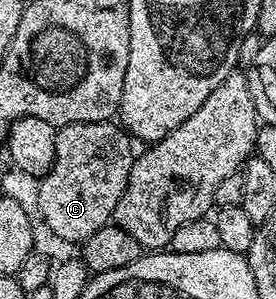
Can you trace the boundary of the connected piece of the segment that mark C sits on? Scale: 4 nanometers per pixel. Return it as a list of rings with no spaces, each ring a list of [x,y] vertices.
[[[110,120],[73,122],[62,126],[57,129],[56,158],[52,168],[37,183],[38,210],[42,213],[47,228],[56,237],[63,238],[66,242],[81,244],[88,236],[92,236],[92,232],[100,232],[100,228],[111,225],[116,204],[128,184],[128,176],[136,157],[136,150],[130,147],[131,135],[127,134],[121,125]]]

